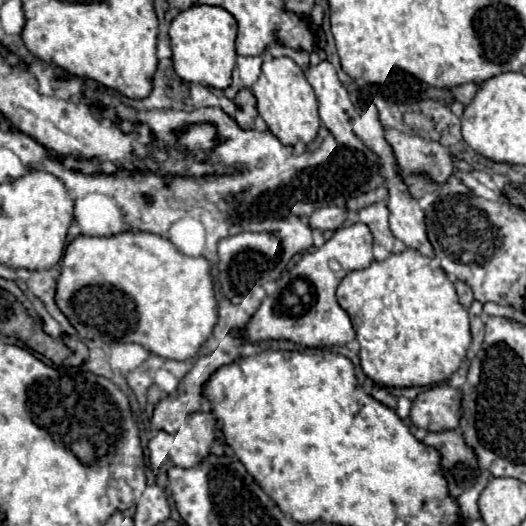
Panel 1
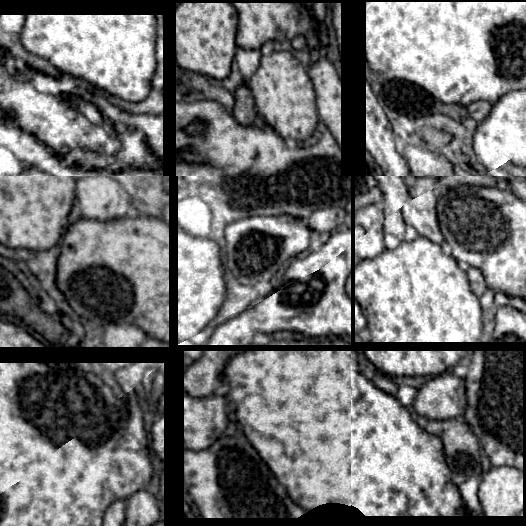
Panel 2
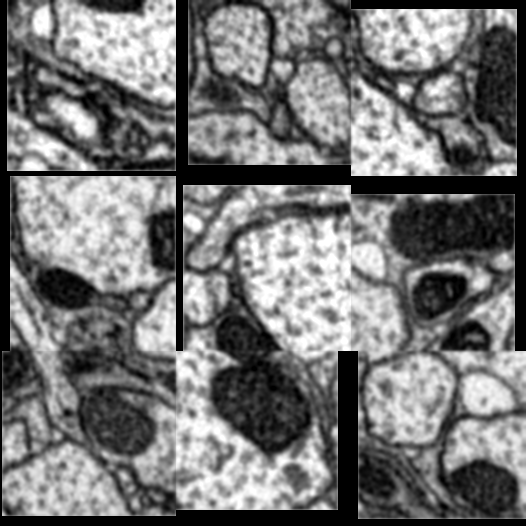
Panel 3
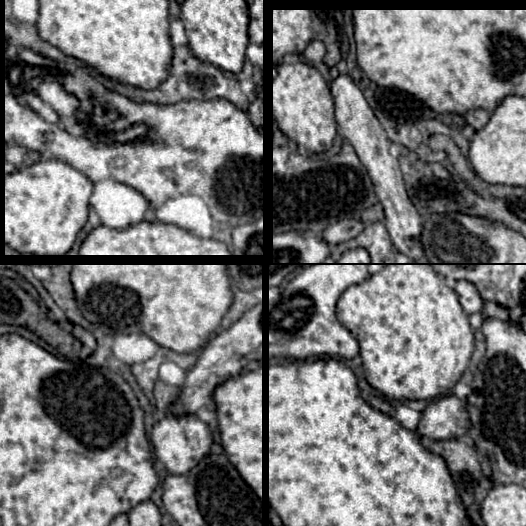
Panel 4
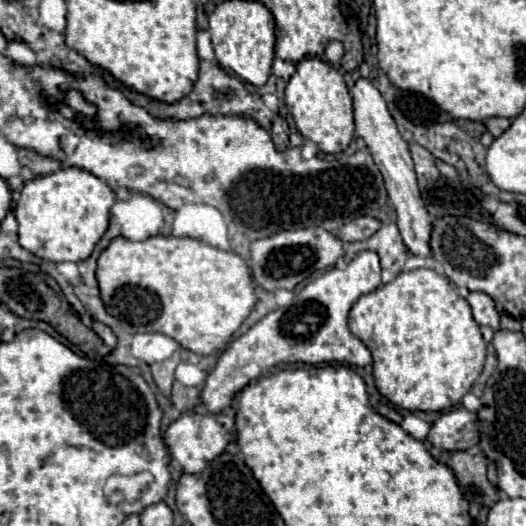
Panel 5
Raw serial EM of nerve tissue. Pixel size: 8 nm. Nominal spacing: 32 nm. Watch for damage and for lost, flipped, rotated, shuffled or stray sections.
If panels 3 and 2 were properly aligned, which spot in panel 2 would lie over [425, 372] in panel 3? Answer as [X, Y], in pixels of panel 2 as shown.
[47, 176]

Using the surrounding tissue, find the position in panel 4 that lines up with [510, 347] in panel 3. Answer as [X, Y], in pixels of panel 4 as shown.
[338, 312]

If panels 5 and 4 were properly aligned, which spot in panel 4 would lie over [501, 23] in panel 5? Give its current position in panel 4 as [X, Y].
[480, 17]

